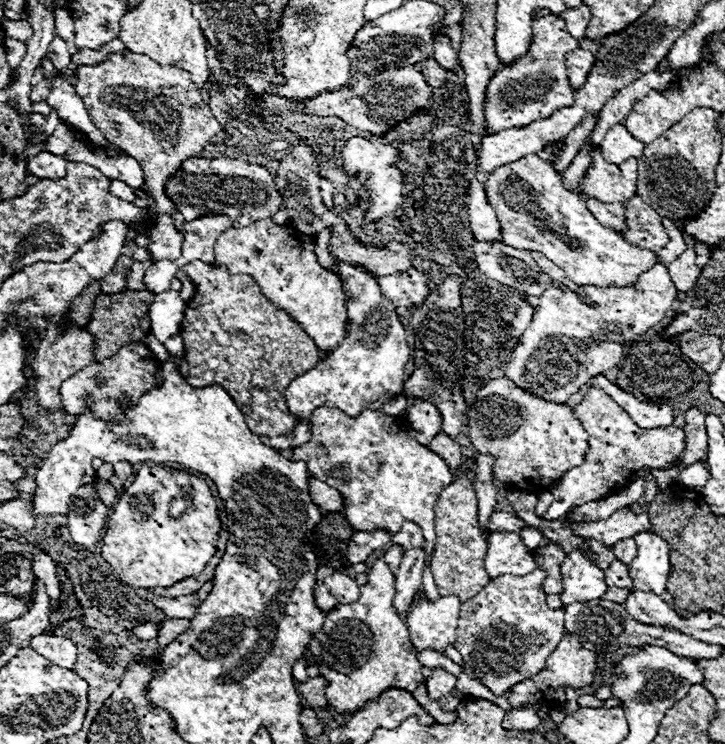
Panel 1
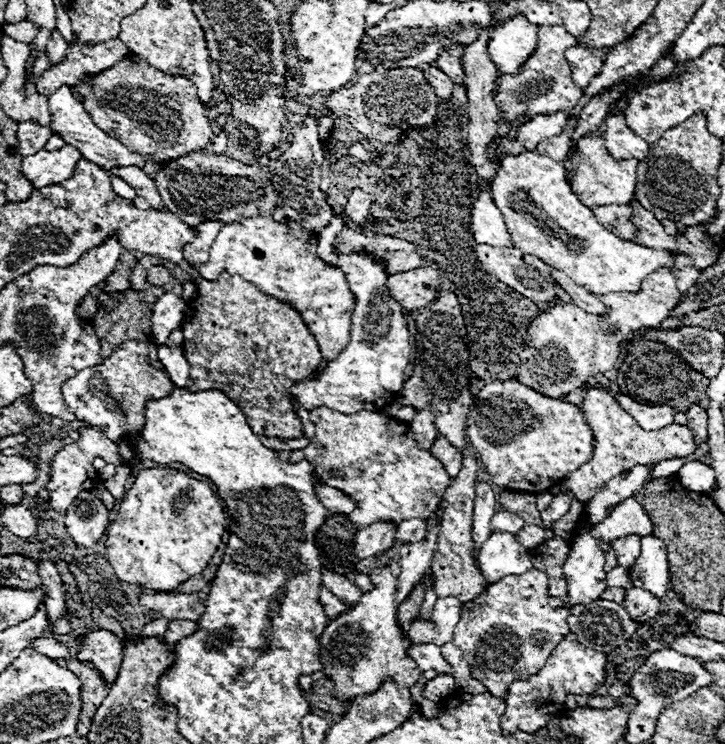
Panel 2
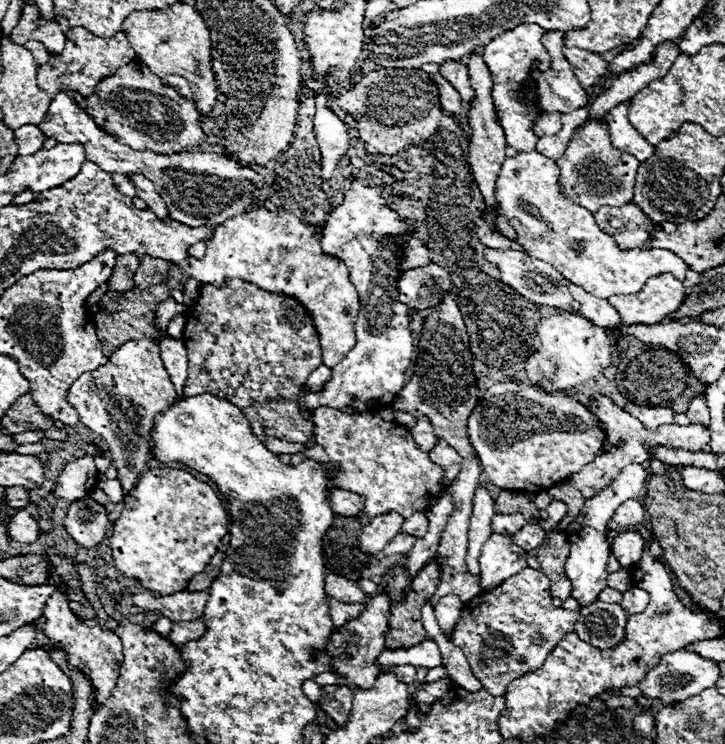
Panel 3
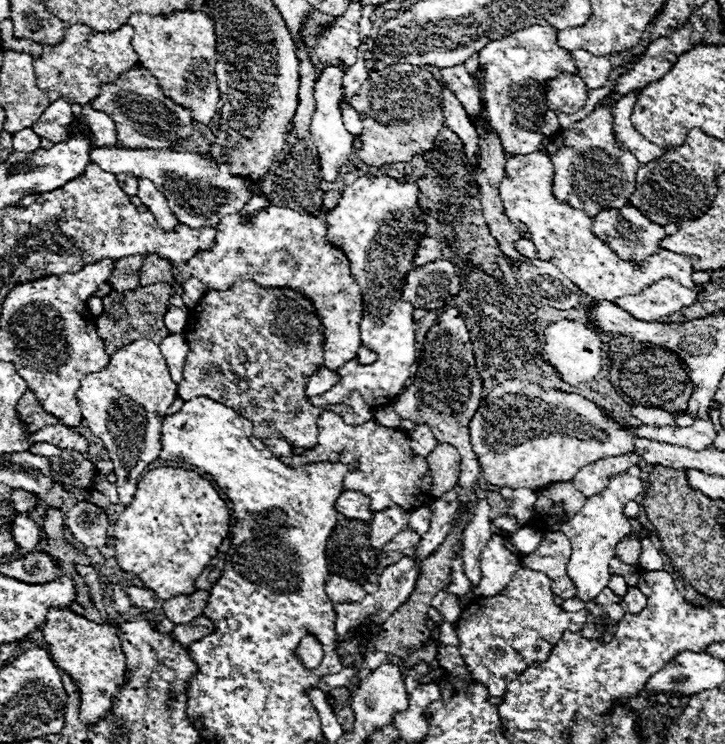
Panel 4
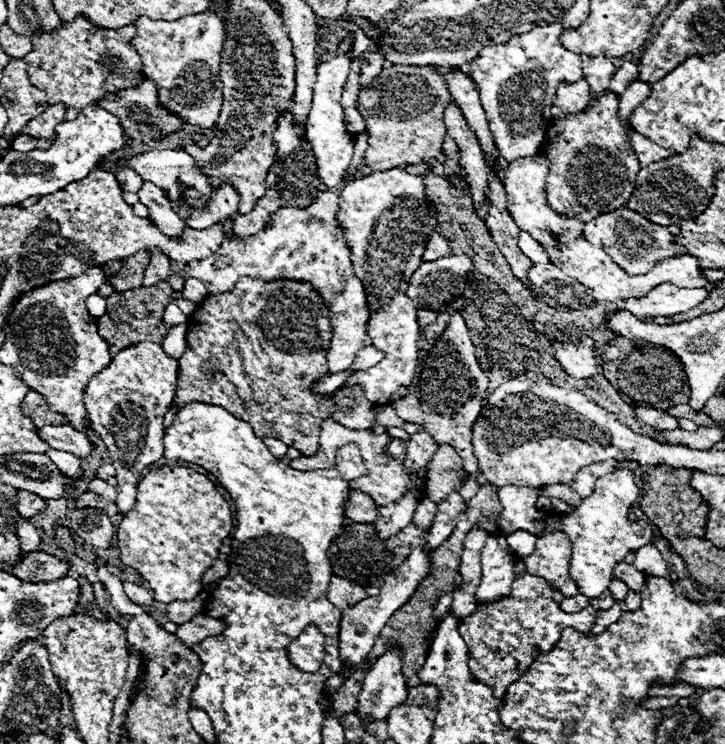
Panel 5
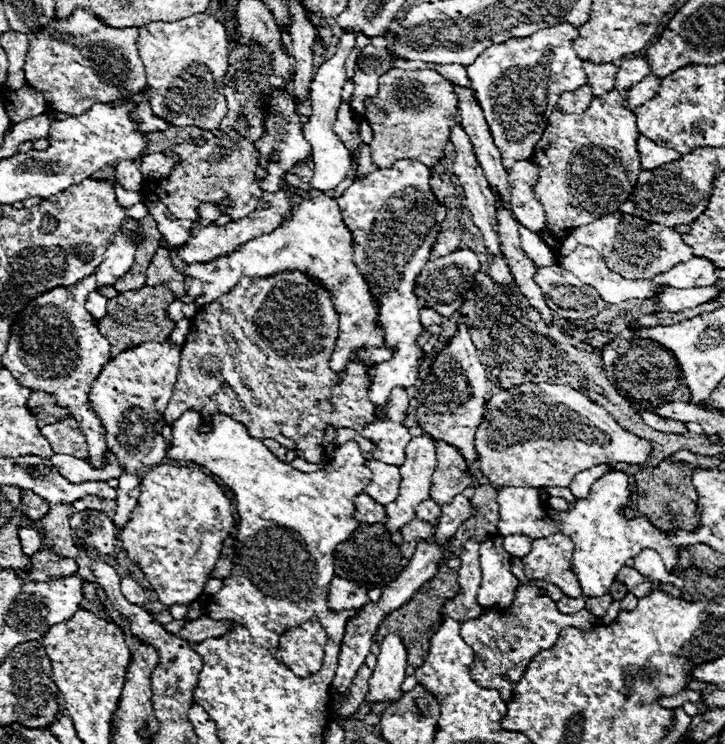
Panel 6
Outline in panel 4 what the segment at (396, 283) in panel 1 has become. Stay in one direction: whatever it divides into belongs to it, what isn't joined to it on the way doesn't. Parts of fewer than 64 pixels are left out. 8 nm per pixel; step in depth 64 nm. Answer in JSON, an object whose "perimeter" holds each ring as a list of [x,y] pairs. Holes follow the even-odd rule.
{"perimeter":[[[428,262],[410,270],[404,278],[402,300],[420,310],[436,310],[444,306],[448,296],[458,294],[460,282],[452,262]]]}

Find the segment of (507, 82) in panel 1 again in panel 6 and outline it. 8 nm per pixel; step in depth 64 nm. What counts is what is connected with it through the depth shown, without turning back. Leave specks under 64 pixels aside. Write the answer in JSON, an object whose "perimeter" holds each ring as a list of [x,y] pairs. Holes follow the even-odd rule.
{"perimeter":[[[584,84],[578,90],[562,92],[560,100],[558,100],[558,110],[562,110],[562,112],[584,112],[590,106],[592,98],[594,96],[592,96],[590,84]]]}

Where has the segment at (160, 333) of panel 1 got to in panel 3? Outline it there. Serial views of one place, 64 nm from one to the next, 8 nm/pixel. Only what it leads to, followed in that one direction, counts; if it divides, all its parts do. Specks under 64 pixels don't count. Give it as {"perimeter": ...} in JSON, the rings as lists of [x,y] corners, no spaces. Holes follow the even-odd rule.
{"perimeter":[[[172,298],[160,302],[158,308],[156,308],[156,318],[154,318],[156,330],[158,330],[158,332],[166,332],[170,320],[176,318],[176,316],[180,316],[180,314],[184,314],[184,312],[186,312],[186,306],[184,306],[184,304],[178,304],[178,302],[172,300]]]}

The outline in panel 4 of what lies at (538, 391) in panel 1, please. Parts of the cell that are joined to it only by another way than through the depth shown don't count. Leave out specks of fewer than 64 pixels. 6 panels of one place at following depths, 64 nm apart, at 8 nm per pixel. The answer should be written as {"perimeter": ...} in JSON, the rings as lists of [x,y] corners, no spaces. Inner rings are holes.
{"perimeter":[[[662,278],[634,296],[620,296],[614,304],[626,310],[632,318],[644,322],[658,322],[664,316],[680,312],[696,300],[696,290],[678,284],[672,278]],[[558,320],[546,326],[544,330],[544,352],[540,354],[540,358],[550,364],[558,376],[570,384],[570,386],[578,386],[584,384],[592,378],[598,376],[598,372],[602,370],[602,360],[604,360],[604,342],[598,338],[596,332],[592,332],[590,328],[586,328],[582,322],[576,320]]]}

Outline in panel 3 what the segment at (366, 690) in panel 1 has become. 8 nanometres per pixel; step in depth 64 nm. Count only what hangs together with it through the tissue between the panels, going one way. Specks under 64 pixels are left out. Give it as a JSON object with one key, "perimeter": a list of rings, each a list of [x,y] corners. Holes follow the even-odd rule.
{"perimeter":[[[376,594],[374,598],[366,600],[364,610],[358,614],[358,618],[348,620],[344,626],[334,628],[330,634],[330,640],[326,642],[324,654],[332,660],[334,666],[334,674],[338,674],[342,680],[338,680],[338,686],[350,686],[350,688],[372,688],[376,678],[380,674],[392,672],[396,674],[396,678],[404,684],[410,684],[416,680],[416,668],[410,664],[404,666],[382,666],[376,664],[376,658],[388,650],[386,648],[386,634],[388,634],[388,618],[390,618],[390,598],[386,594]]]}

